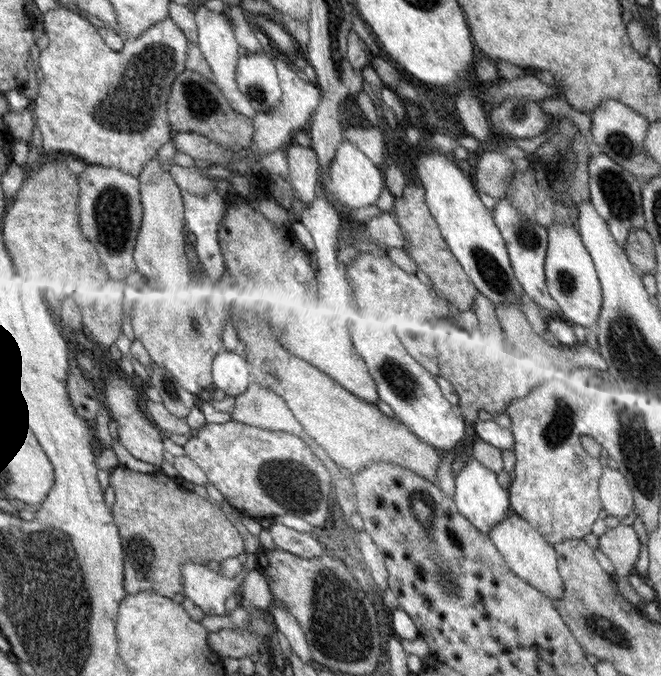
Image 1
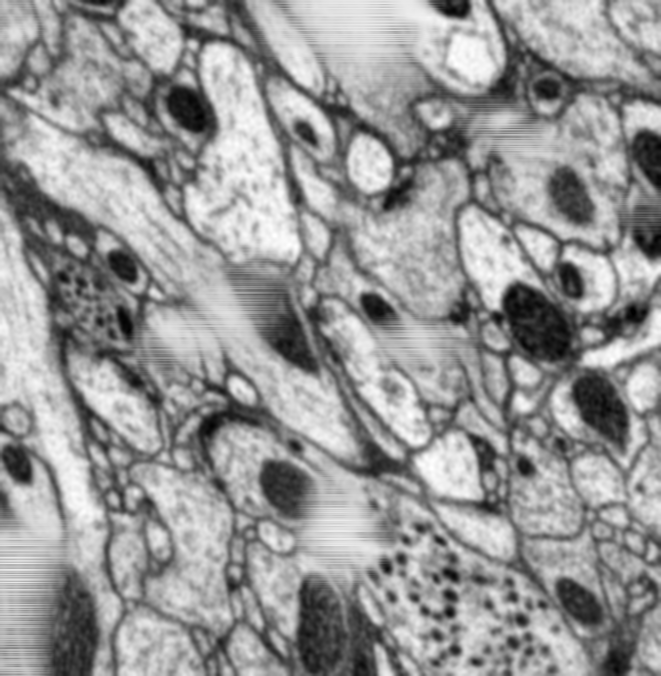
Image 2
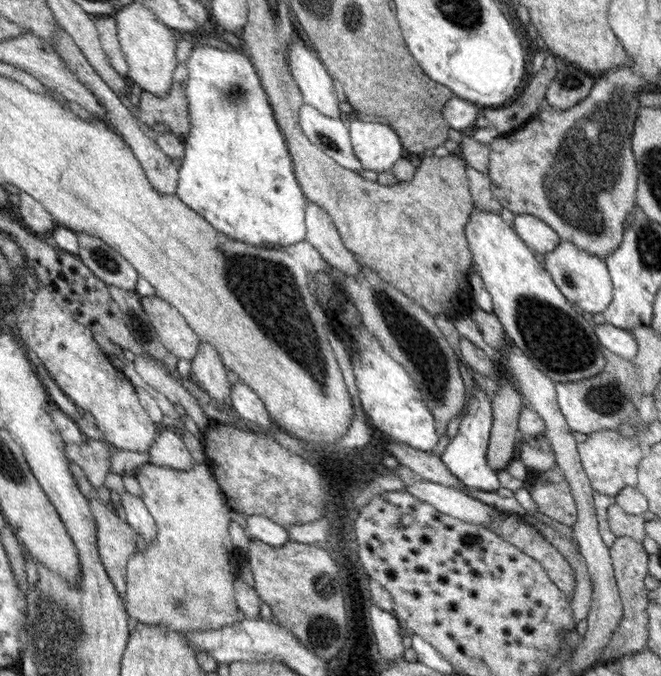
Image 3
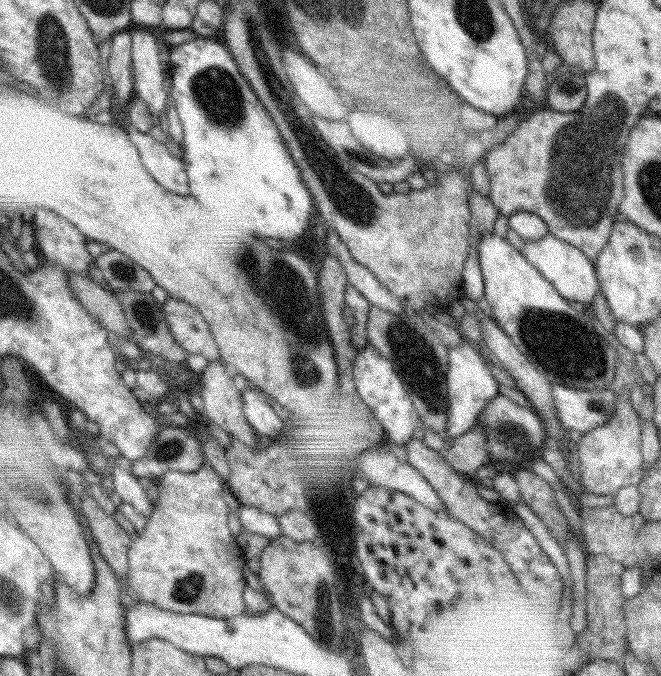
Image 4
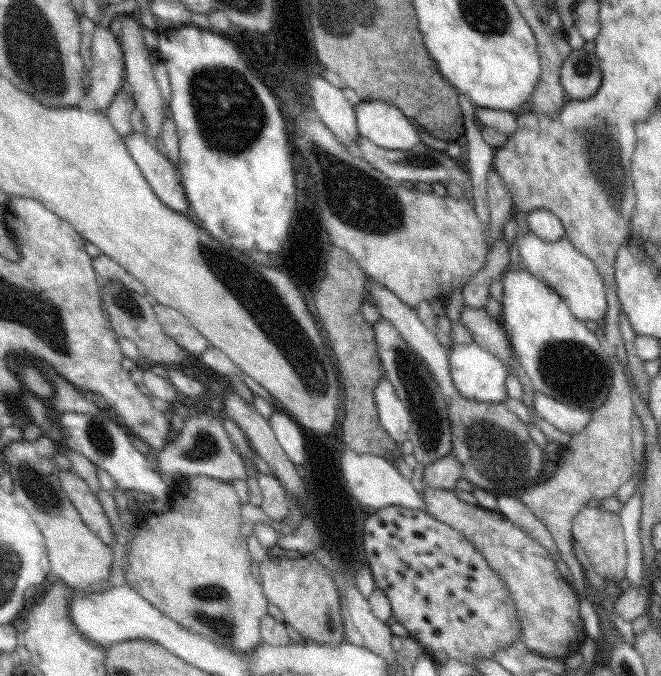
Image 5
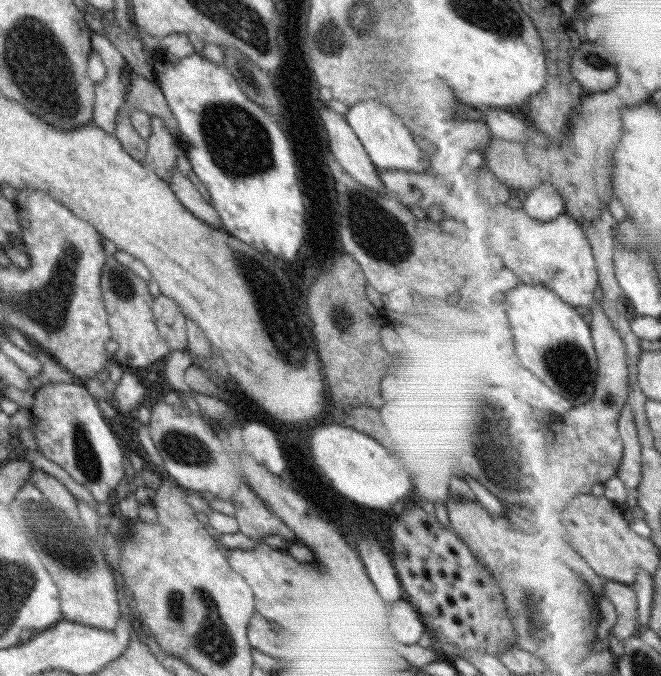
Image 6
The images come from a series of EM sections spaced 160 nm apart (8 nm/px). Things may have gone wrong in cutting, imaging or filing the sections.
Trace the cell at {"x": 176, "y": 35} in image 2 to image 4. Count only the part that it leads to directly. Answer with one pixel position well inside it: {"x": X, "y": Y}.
{"x": 148, "y": 80}

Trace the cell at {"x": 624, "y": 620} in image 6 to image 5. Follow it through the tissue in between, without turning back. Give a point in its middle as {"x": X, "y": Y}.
{"x": 581, "y": 165}

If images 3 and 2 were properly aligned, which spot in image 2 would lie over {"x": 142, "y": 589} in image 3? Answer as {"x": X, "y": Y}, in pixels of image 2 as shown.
{"x": 143, "y": 584}

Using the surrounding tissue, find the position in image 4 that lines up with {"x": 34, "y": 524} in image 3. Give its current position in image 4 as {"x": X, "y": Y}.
{"x": 36, "y": 523}

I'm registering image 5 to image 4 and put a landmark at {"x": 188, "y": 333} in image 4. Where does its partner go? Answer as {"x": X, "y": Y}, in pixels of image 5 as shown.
{"x": 190, "y": 340}

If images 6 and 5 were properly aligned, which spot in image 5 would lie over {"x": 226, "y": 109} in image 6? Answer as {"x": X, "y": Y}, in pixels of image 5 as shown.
{"x": 224, "y": 90}

